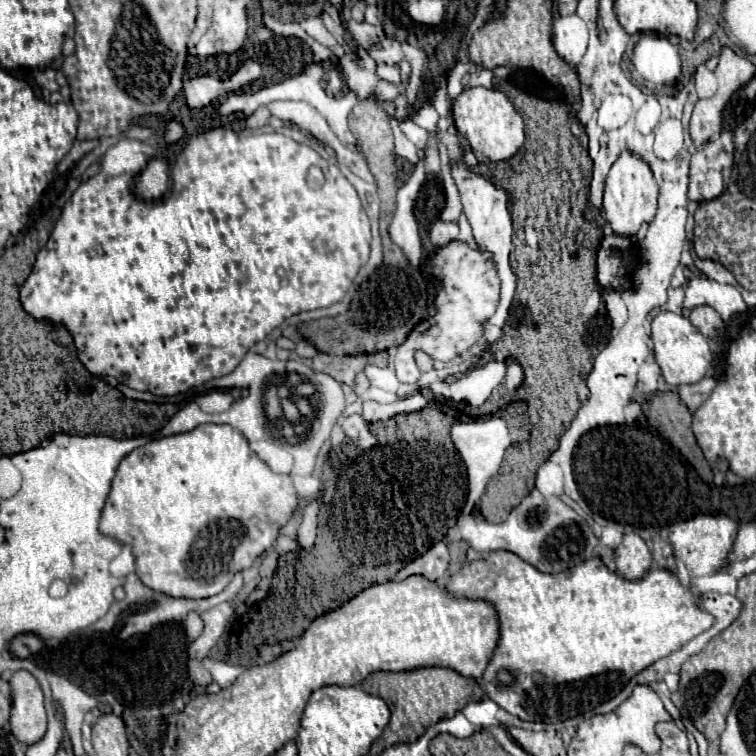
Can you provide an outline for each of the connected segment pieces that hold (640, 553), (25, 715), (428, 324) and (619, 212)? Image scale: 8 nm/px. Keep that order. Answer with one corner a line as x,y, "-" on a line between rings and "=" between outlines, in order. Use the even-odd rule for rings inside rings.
636,533
624,535
620,547
614,551
614,559
616,559
616,567
618,567
616,573
628,581
642,579
652,567
650,549
648,549
646,541
642,537
638,537
=
16,671
10,677
12,687
12,711
10,729
16,739
26,745
36,743
46,731
44,697
38,681
28,671
=
452,241
446,247
436,251
436,255
430,261
430,271
440,281
438,295
436,295
437,311
434,316
418,323
414,327
414,331
406,337
406,341
398,347
396,375
402,383
416,383
420,377
420,371
414,365
414,351
418,351
418,349
426,351
435,362
449,363
456,357
461,358
461,363
453,363
453,372
450,374
435,373
432,376
441,377
443,380
447,376
464,374
478,365
481,358
482,323
494,313
496,303
498,303
500,281
496,279
496,269
494,269
488,253
474,251
466,243
-
478,339
480,340
478,341
-
476,341
478,343
474,344
-
475,345
479,349
479,357
474,358
470,354
465,355
466,351
469,350
468,347
472,348
-
460,353
462,354
460,355
=
624,151
612,165
604,187
604,215
612,231
620,237
632,237
638,233
642,223
652,223
656,215
656,197
658,185
648,163
644,163
630,151

